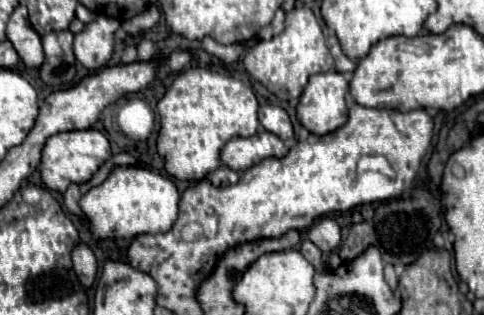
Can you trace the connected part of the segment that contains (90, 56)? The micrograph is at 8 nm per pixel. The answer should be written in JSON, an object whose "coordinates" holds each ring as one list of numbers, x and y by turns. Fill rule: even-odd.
{"coordinates":[[97,16,95,22,87,24,83,32,75,36,73,52,75,58,87,68,87,70,99,70,103,68,113,54,115,48,115,30,119,28,119,20]]}

